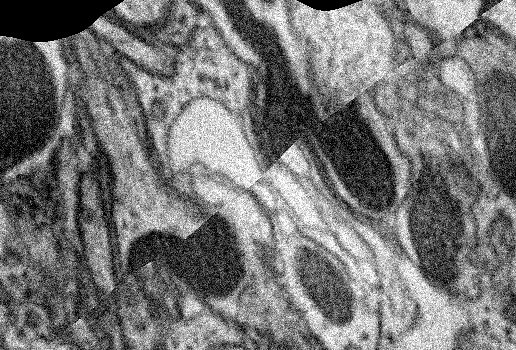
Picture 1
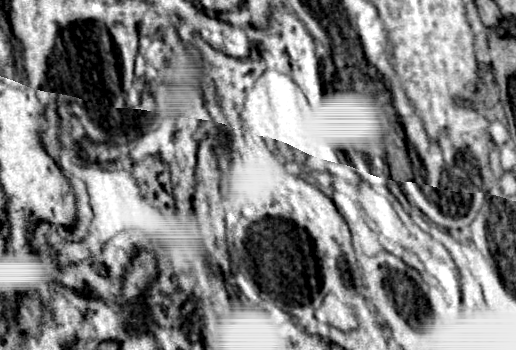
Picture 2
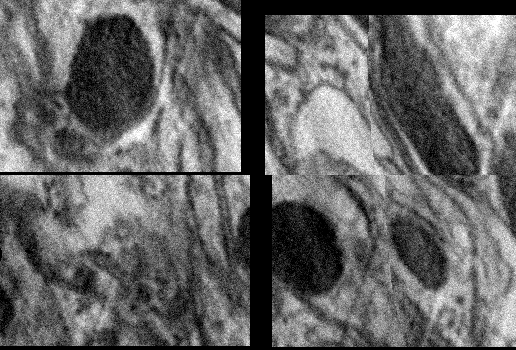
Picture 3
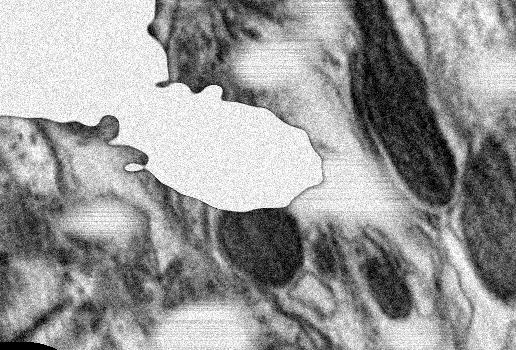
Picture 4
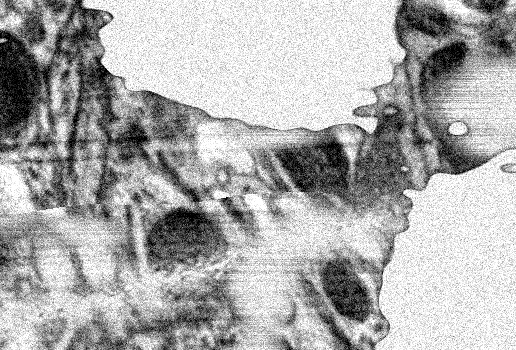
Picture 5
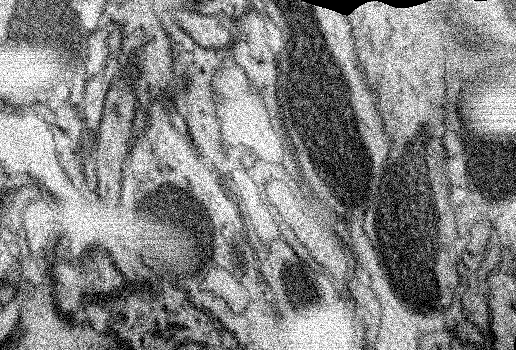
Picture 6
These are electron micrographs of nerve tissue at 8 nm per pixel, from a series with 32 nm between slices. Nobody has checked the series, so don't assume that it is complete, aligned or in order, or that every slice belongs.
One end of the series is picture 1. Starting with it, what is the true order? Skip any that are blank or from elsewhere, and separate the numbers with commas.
1, 3, 2, 4, 6, 5

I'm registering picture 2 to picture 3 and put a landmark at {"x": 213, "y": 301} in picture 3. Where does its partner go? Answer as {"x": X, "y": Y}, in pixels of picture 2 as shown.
{"x": 215, "y": 314}

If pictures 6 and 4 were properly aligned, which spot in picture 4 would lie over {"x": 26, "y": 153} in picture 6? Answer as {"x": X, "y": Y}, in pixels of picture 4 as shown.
{"x": 108, "y": 171}

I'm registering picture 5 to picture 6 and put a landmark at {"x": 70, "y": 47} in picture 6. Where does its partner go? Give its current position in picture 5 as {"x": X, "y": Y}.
{"x": 29, "y": 91}

